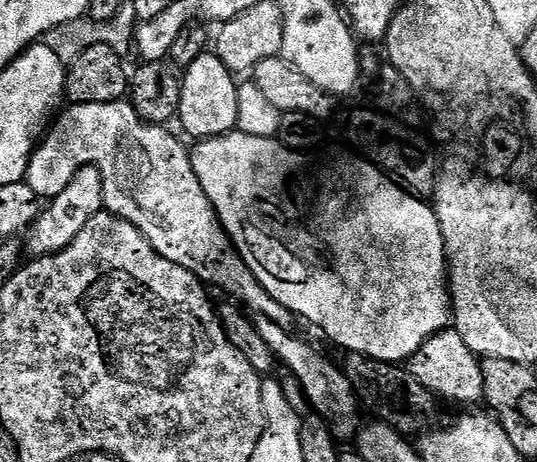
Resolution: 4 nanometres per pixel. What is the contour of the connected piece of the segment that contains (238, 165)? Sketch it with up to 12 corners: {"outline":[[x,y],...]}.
{"outline":[[190,150],[250,272],[349,354],[450,322],[435,209],[363,157]]}

